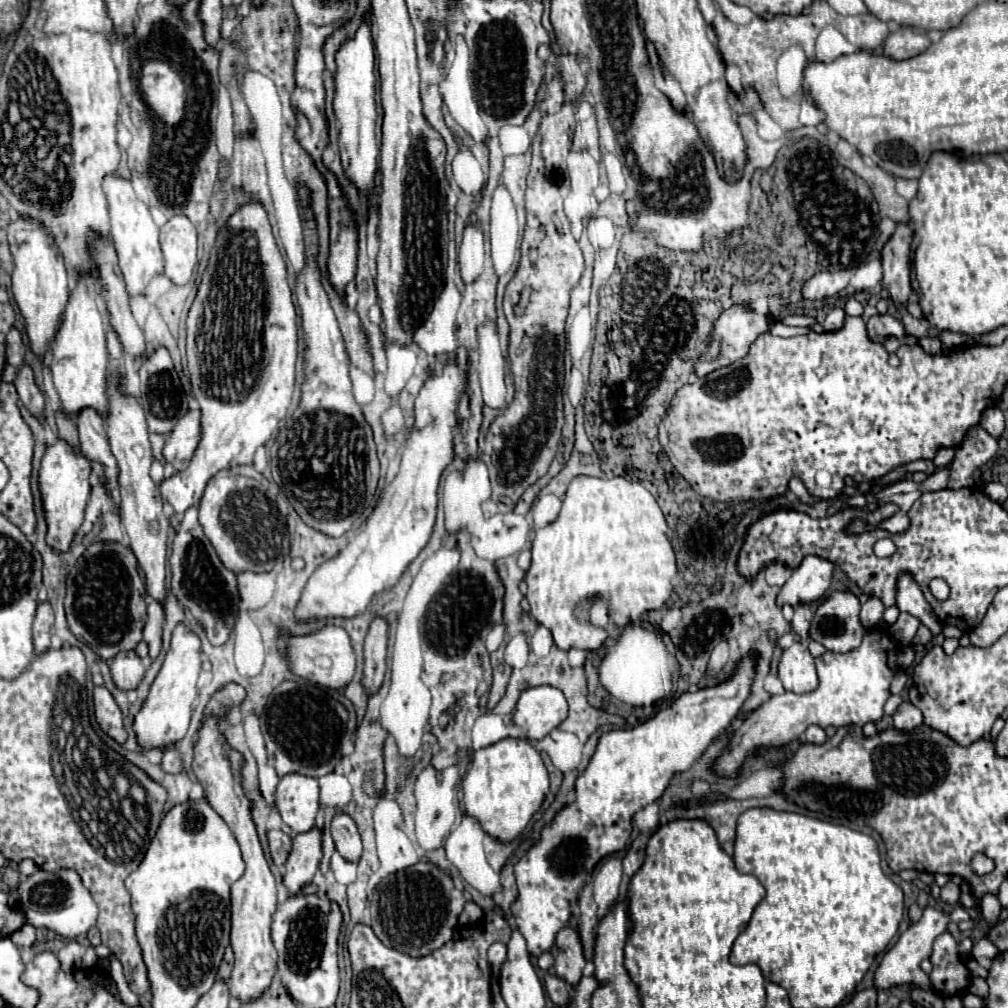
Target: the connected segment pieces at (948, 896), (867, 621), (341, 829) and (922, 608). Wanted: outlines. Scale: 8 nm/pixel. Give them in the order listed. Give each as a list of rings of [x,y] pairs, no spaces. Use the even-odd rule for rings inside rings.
[[[949,881],[945,887],[941,887],[941,901],[943,901],[943,903],[949,903],[949,905],[957,905],[959,893],[961,893],[959,887]]]
[[[869,597],[863,605],[861,605],[861,623],[865,629],[877,625],[883,619],[883,603],[877,597]]]
[[[339,813],[333,817],[331,835],[333,835],[335,847],[341,853],[341,857],[347,861],[359,863],[361,853],[363,853],[361,837],[359,837],[359,831],[357,831],[353,819],[347,813]]]
[[[901,573],[897,577],[897,607],[899,611],[905,611],[917,617],[923,625],[927,625],[933,631],[933,635],[941,633],[939,619],[935,617],[931,605],[925,601],[921,587],[909,573]]]

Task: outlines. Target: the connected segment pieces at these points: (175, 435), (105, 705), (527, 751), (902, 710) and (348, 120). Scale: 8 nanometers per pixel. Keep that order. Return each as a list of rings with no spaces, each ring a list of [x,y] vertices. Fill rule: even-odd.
[[[189,411],[181,421],[175,425],[173,433],[167,437],[163,455],[165,461],[175,467],[175,471],[181,471],[189,465],[199,441],[201,441],[201,413]]]
[[[95,687],[93,699],[95,699],[95,717],[101,729],[117,743],[125,743],[127,731],[123,727],[123,715],[113,695],[107,691],[107,687]]]
[[[507,737],[475,751],[471,767],[461,783],[465,813],[475,817],[487,835],[501,843],[517,839],[549,793],[549,775],[539,751],[527,739]]]
[[[903,701],[899,705],[899,709],[893,713],[893,725],[899,731],[913,731],[921,723],[923,723],[921,711],[915,705],[911,705],[909,701]]]
[[[363,19],[357,33],[345,41],[337,53],[337,93],[335,93],[335,115],[341,121],[339,131],[339,149],[341,149],[341,163],[349,179],[361,189],[369,203],[369,189],[373,187],[373,177],[377,173],[377,155],[379,145],[375,141],[375,51],[369,23]]]

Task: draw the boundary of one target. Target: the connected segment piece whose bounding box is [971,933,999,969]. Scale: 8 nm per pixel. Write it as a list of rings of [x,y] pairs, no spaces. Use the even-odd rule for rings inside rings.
[[[985,933],[985,937],[981,937],[981,941],[977,941],[977,943],[973,945],[973,951],[971,951],[973,959],[975,959],[981,967],[985,967],[985,969],[991,967],[991,961],[993,961],[993,957],[995,957],[997,953],[999,953],[999,949],[989,941],[989,933]]]

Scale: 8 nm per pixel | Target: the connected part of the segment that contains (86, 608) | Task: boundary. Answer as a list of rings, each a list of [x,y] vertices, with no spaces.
[[[115,541],[89,545],[69,571],[65,613],[73,635],[101,659],[135,649],[147,621],[147,593],[133,551]]]

